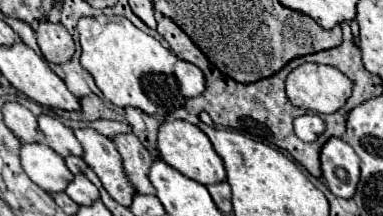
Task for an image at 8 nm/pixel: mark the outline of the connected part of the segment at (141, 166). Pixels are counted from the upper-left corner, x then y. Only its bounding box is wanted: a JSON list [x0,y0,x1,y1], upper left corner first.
[113,133,153,195]

